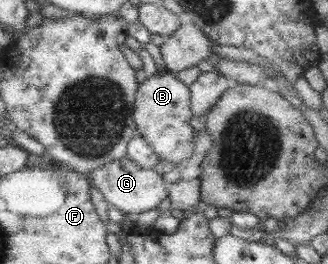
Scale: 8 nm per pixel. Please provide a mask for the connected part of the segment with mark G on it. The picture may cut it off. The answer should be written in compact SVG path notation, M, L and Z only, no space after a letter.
M116 160L111 164L98 168L89 176L92 185L99 189L104 195L104 200L107 200L110 206L115 205L122 212L130 215L156 209L171 194L169 191L170 184L166 182L166 179L162 179L162 174L154 169L143 168L134 161Z

